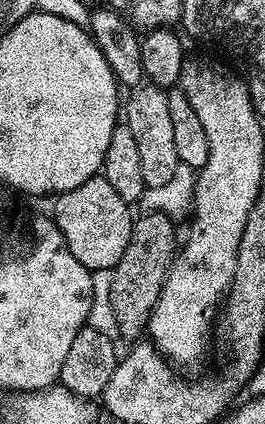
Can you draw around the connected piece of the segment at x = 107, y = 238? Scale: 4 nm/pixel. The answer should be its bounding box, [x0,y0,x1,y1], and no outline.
[52,176,134,271]

